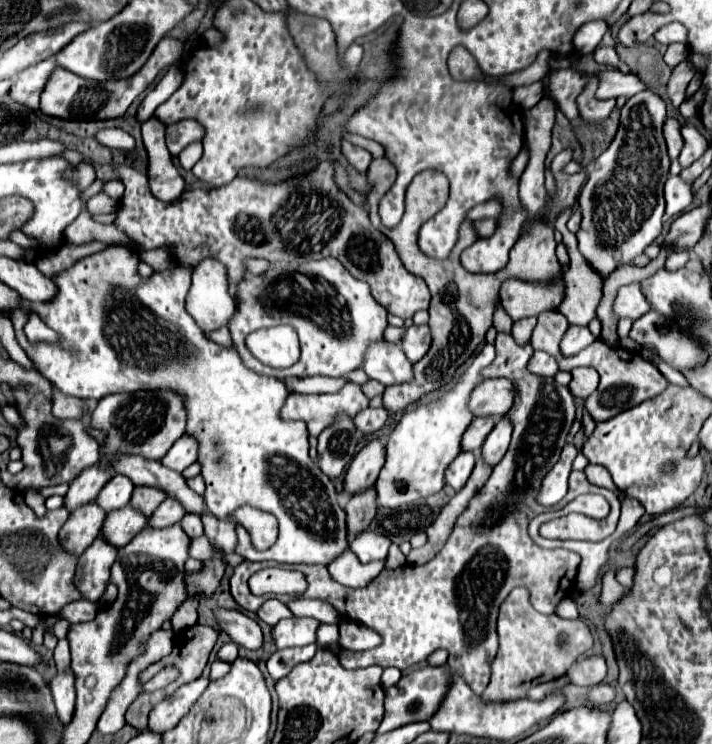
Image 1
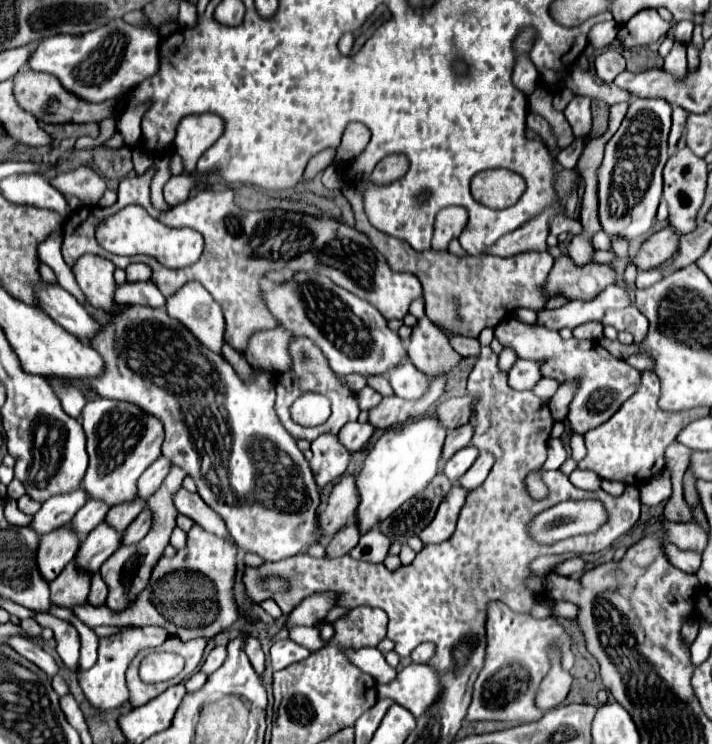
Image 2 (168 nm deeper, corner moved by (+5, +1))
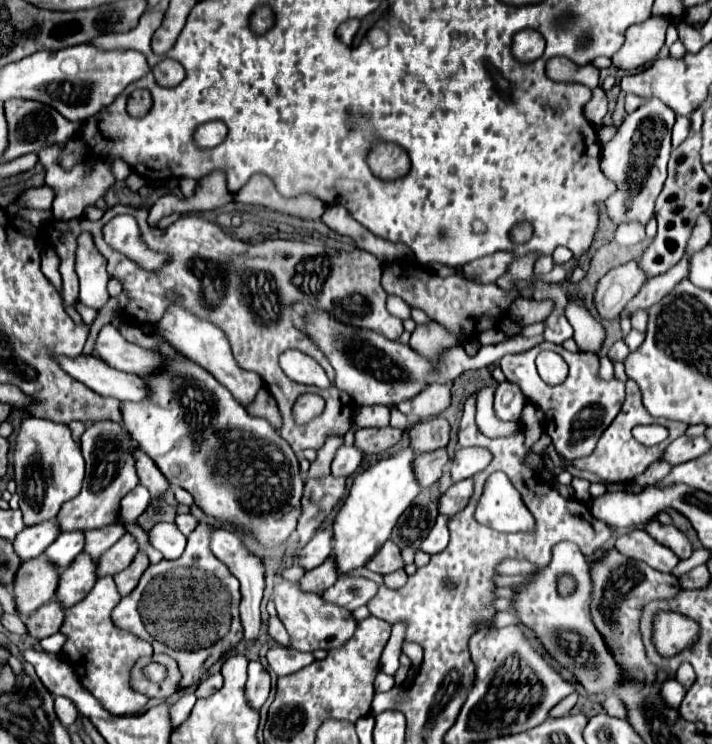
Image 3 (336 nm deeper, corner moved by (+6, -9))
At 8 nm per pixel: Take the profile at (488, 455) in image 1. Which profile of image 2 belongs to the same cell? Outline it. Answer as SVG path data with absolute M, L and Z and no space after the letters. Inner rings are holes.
M480 451L478 459L474 461L474 465L464 473L464 477L458 479L458 485L462 485L464 489L472 491L472 489L476 489L476 485L484 483L484 479L490 473L490 469L492 469L492 455Z

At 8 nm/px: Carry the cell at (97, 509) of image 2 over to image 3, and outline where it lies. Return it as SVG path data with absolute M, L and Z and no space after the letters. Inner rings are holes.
M69 531L59 535L51 547L47 547L47 559L59 569L65 569L71 565L71 561L83 551L83 533L81 531Z

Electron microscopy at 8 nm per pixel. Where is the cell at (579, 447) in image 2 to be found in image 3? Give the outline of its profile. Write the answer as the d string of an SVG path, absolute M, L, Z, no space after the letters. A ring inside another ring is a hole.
M573 479L573 489L575 489L575 499L579 499L579 503L583 503L583 505L589 505L591 503L591 495L589 495L589 481L585 481L585 479Z

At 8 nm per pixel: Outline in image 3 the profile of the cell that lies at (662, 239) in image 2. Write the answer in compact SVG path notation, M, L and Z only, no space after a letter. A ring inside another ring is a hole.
M637 261L615 267L605 277L601 277L593 295L599 319L615 319L623 311L623 307L637 295L643 283L645 275L639 269Z

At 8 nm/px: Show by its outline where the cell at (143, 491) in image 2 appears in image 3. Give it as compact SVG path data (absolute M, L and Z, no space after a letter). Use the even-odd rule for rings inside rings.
M143 485L135 487L135 491L129 491L123 497L123 503L119 509L119 515L123 515L123 523L135 521L147 509L147 503L149 503L149 491Z

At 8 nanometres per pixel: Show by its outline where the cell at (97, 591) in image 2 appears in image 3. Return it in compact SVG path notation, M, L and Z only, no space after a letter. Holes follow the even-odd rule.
M101 577L97 579L95 587L87 593L83 601L67 609L67 615L63 619L63 627L59 633L67 637L61 655L65 657L65 663L69 663L79 677L81 685L109 711L112 715L135 715L141 713L147 705L147 697L141 693L135 693L129 685L129 675L133 669L133 663L139 657L151 657L153 647L151 643L131 635L129 631L123 631L113 625L111 611L121 601L121 595L115 587L113 577Z

